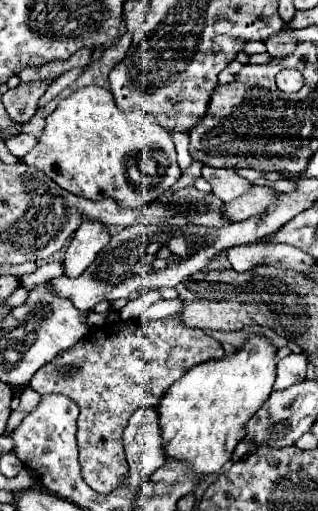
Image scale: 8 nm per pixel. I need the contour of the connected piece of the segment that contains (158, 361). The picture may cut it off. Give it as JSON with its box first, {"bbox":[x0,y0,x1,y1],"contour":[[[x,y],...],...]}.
{"bbox":[30,314,224,492],"contour":[[[180,314],[162,320],[116,320],[92,328],[74,350],[66,350],[42,366],[32,376],[30,386],[38,394],[64,394],[80,406],[78,460],[82,476],[96,492],[110,492],[128,472],[122,430],[134,410],[158,406],[166,390],[190,368],[222,358],[224,348],[204,330],[184,326]]]}

